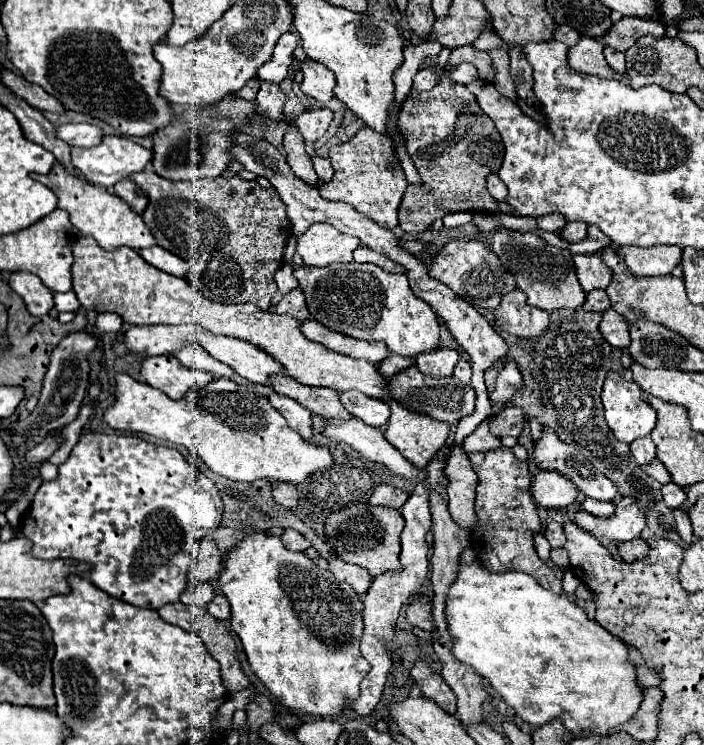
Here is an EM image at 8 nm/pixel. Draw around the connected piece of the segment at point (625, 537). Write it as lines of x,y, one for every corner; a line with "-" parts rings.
621,497
615,503
615,513
611,517
597,517
587,511
575,511
573,521
583,531
595,537
607,537
617,543
633,541
645,529
645,517
635,505
633,497

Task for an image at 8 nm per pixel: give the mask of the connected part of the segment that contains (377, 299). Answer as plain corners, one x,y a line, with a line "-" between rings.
351,261
327,267
301,265
293,269
293,277
305,293
309,313
329,329
363,341
383,341
391,353
403,357
419,357
437,349
437,315
409,289
405,275
387,273
371,263

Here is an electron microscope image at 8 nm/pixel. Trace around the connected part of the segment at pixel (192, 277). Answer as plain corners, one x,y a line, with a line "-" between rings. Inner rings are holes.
153,169
133,173
129,179
149,199
149,205
143,213
143,221
151,229
157,245
179,255
191,265
187,273
187,281
195,289
199,289
203,297
217,303
253,303
261,311
267,311
271,307
271,299
277,293
273,275
283,265
283,251
285,251
287,239
292,235
287,233
291,230
291,225
285,205
273,187
263,189
257,181
243,181
239,177
167,181
159,177
-
191,225
197,229
197,235
199,235
199,251
185,241
185,229
189,229

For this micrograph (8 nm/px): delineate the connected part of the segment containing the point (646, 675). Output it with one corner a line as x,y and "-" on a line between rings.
629,647
629,659
635,663
635,669
637,669
637,681
639,681
637,685
641,685
641,687
649,687
649,685
659,687
659,675
653,673
651,669
647,669
645,661
641,659
641,655
637,653
635,647

